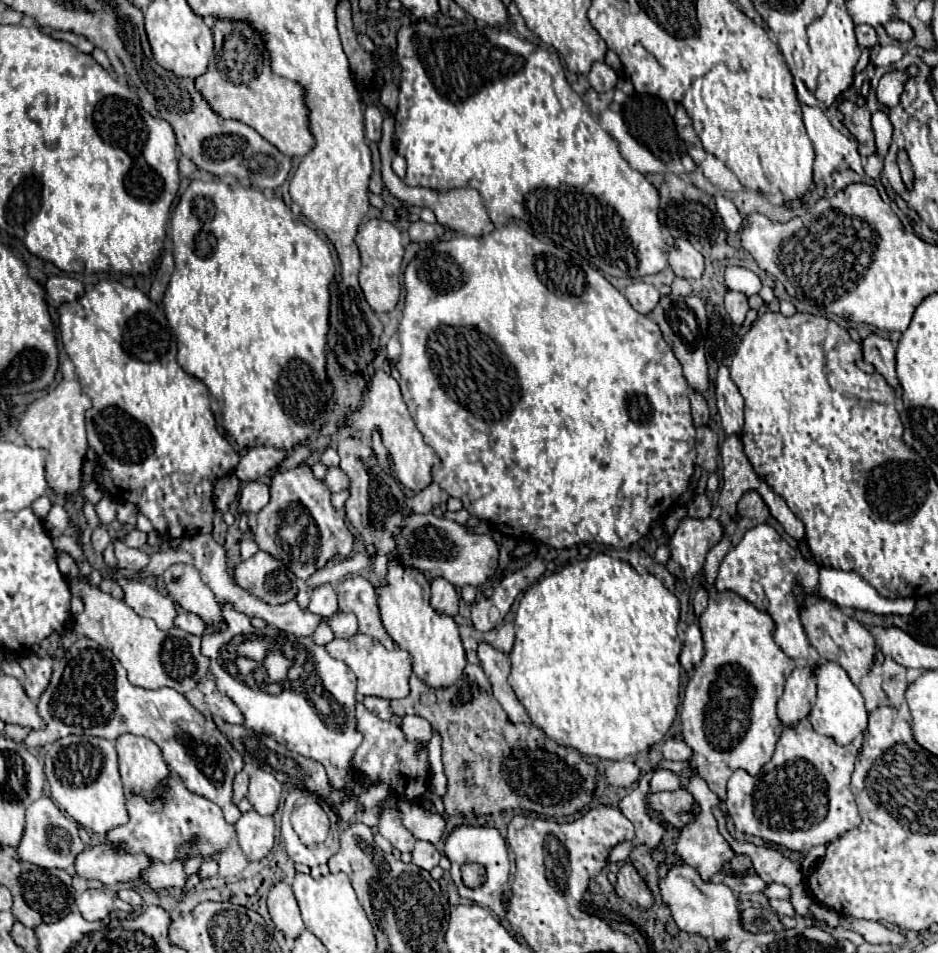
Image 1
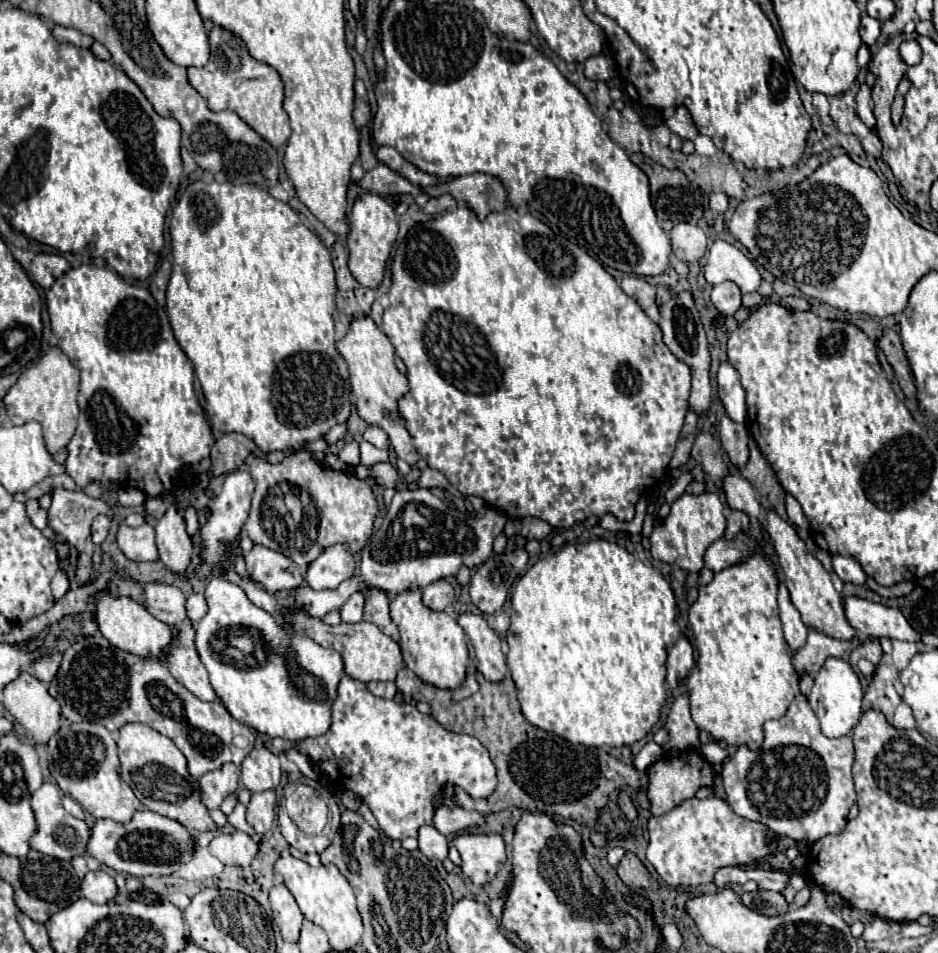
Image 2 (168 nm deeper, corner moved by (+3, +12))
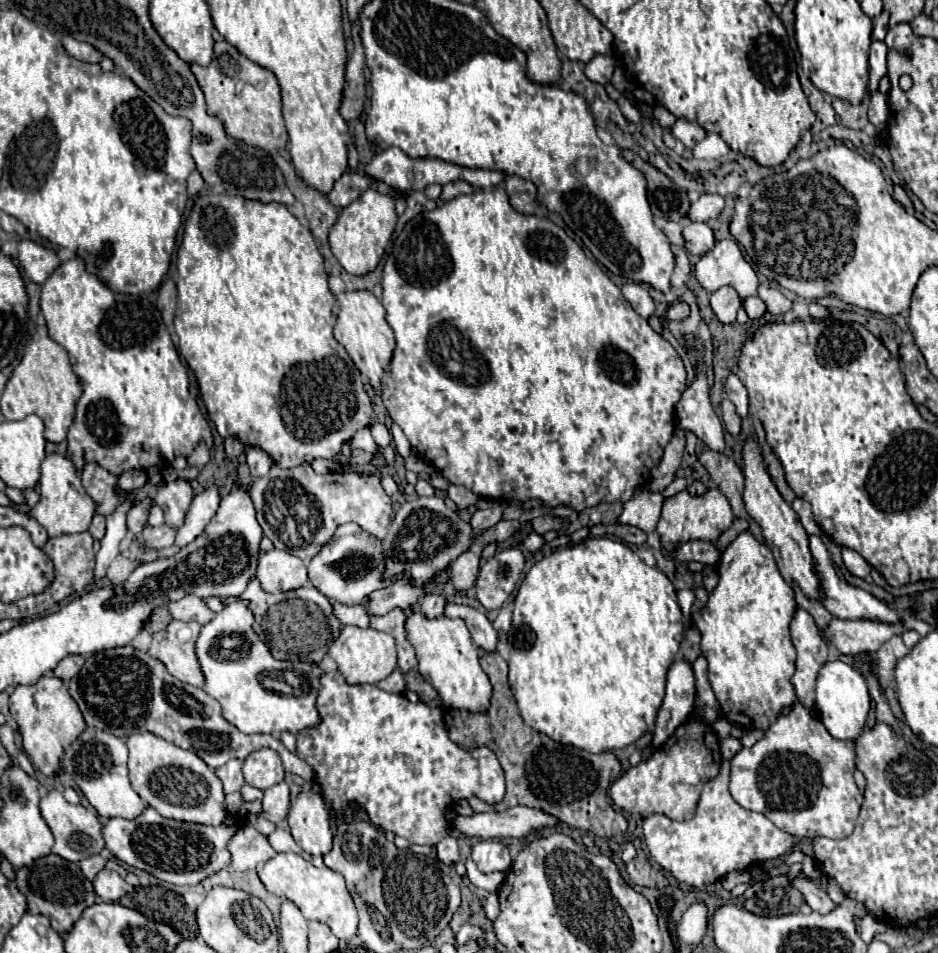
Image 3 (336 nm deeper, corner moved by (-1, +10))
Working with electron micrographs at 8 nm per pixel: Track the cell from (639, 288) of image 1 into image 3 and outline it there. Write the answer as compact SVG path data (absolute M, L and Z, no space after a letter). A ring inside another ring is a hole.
M626 283L622 287L622 295L628 299L628 303L632 305L632 309L644 317L644 319L650 319L654 315L654 301L652 297L648 295L648 291L638 285L638 283Z

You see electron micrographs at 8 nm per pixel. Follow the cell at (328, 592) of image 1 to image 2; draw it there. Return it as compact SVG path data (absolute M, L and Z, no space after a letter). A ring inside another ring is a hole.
M336 545L324 551L316 561L308 565L306 583L316 591L336 589L342 581L350 579L352 573L354 573L354 557L348 553L344 545Z

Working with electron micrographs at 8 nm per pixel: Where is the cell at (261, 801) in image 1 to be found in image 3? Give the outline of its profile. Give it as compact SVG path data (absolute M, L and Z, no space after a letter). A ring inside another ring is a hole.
M258 749L250 753L244 759L242 771L244 771L246 783L262 791L284 779L284 767L282 767L280 755L274 749Z

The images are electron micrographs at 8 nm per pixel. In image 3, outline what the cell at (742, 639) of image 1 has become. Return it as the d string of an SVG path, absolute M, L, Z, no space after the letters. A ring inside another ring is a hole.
M748 531L726 547L718 575L720 581L706 607L694 613L694 623L702 633L700 649L708 661L708 681L730 721L768 729L782 707L796 703L790 683L796 669L796 649L788 629L798 609L794 589L782 579L772 551ZM736 717L746 721L736 721Z

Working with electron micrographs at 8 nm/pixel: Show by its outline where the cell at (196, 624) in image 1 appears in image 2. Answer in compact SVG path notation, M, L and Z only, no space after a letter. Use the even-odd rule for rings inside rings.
M192 593L192 595L186 599L186 613L188 613L188 619L190 619L194 625L206 615L206 611L208 611L208 607L206 607L204 595Z

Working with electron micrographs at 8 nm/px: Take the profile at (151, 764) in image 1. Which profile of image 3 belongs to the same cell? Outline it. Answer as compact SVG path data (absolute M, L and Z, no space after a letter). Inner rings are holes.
M136 733L126 739L130 759L130 783L136 793L154 807L162 817L202 823L202 825L220 825L226 817L222 781L198 755L176 747L174 743L156 737L154 733ZM188 781L190 781L190 805L188 805Z

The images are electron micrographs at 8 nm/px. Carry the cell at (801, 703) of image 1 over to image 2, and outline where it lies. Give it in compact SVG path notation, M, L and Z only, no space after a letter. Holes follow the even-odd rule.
M810 631L804 647L800 647L798 651L792 653L792 665L800 677L802 675L814 675L820 671L826 657L842 657L842 653L846 649L854 649L858 645L860 645L858 637L844 643L844 641L826 637L818 631Z

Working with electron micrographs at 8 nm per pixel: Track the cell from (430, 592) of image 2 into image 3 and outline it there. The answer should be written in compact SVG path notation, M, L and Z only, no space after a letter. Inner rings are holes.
M426 593L424 599L422 599L422 605L420 605L420 611L422 611L424 617L434 619L434 617L440 617L444 613L444 605L446 605L446 597L444 595Z

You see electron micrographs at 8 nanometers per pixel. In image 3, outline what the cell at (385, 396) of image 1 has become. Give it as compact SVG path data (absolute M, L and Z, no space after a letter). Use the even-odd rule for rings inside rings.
M368 289L340 293L338 303L340 303L340 315L334 327L334 337L350 353L360 373L364 373L370 379L372 387L380 389L380 377L384 377L384 369L388 369L392 349L396 345L392 337L392 329L386 323L386 309Z

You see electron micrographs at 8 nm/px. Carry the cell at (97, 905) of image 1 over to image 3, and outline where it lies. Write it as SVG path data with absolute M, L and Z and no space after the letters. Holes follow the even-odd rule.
M102 869L94 879L96 895L106 901L118 901L128 891L128 883L112 869Z

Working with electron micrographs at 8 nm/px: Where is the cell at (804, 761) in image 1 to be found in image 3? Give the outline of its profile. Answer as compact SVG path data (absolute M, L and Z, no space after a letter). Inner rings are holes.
M800 703L792 705L788 715L778 717L764 739L760 739L754 747L742 749L732 757L732 777L730 777L730 793L738 805L748 811L756 811L766 815L778 829L794 835L794 837L830 837L844 839L854 831L860 805L864 801L862 791L856 787L852 771L854 771L854 741L838 741L834 739L822 721L808 713Z

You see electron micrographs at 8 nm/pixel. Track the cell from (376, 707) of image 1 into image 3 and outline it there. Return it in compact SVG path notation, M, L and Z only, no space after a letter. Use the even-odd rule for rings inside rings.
M394 669L386 679L382 679L378 683L380 689L388 691L388 693L402 693L406 689L406 683L404 683L404 675L400 669Z

